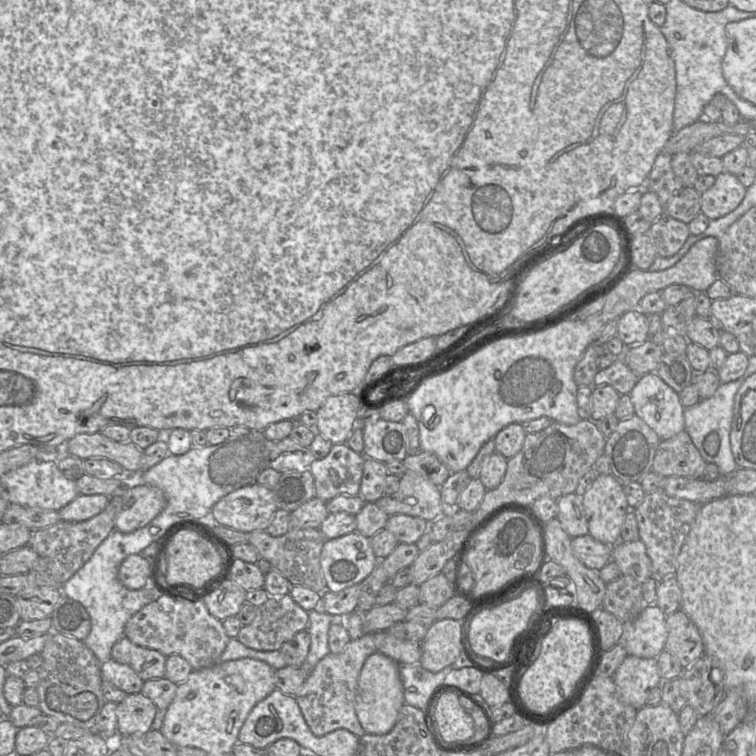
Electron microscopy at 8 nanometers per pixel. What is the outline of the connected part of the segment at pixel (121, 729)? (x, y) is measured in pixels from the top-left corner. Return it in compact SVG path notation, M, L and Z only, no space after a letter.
M141 692L127 695L117 706L117 733L131 735L151 730L157 709Z

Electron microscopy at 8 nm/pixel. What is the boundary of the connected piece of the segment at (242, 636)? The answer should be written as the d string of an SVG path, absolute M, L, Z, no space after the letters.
M289 595L270 596L268 600L258 606L254 620L243 626L237 639L246 647L259 651L279 650L283 643L290 640L296 633L307 630L309 613L299 606Z

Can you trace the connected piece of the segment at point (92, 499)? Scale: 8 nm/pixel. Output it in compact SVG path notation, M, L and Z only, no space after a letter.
M104 494L76 496L58 511L61 521L81 522L100 514L108 505L110 497Z

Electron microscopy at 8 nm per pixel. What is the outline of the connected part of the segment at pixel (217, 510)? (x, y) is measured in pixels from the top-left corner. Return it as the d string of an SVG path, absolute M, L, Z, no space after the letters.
M246 485L221 498L212 508L210 521L246 533L265 531L277 509L272 489Z

